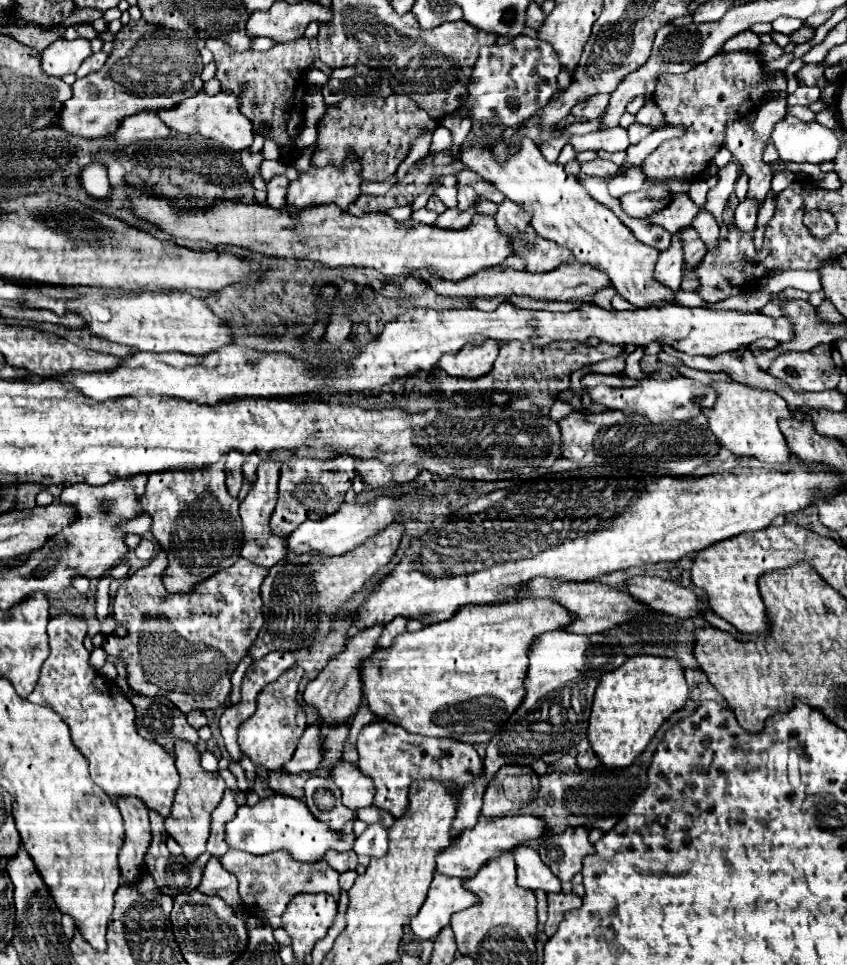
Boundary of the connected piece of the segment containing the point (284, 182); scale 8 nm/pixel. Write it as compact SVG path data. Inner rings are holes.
M274 177L267 183L266 204L270 207L284 207L286 205L286 195L290 181L286 177ZM278 183L278 185L276 185Z

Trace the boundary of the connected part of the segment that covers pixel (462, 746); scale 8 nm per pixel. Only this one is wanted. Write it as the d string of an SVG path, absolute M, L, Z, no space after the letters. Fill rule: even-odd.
M372 721L360 729L358 741L358 767L362 773L374 779L376 797L374 805L388 811L392 817L404 815L408 807L408 787L418 777L432 777L438 781L454 781L460 789L468 785L482 769L482 759L468 743L454 739L428 739L424 735L412 735L402 727L388 721Z

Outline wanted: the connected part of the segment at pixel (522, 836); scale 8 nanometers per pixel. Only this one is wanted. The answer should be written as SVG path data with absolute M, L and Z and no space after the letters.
M518 815L512 819L502 821L486 821L476 823L476 827L464 831L464 835L458 835L452 845L448 845L444 851L436 855L436 871L460 879L472 877L488 859L496 857L500 851L510 851L520 843L528 843L544 833L544 823L532 815Z

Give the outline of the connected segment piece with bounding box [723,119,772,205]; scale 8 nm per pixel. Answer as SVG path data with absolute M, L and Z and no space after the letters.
M740 119L728 123L723 145L742 165L742 171L748 175L748 197L756 199L758 205L762 205L772 179L770 167L762 161L762 151L766 143L758 137L752 123Z

